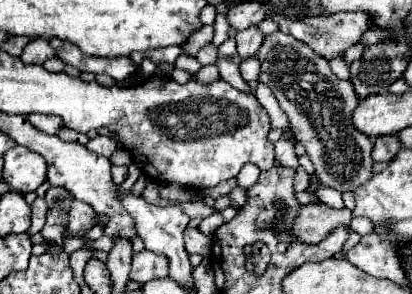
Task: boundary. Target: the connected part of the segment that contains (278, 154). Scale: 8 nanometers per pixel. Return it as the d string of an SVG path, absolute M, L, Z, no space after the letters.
M278 140L274 144L275 159L281 166L289 168L298 168L300 166L298 156L294 152L294 145L290 140Z

